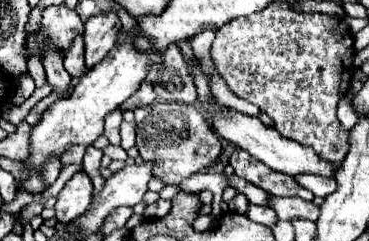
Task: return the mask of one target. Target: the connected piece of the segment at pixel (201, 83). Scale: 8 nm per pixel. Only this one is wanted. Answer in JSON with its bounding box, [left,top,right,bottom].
[177,41,337,177]

